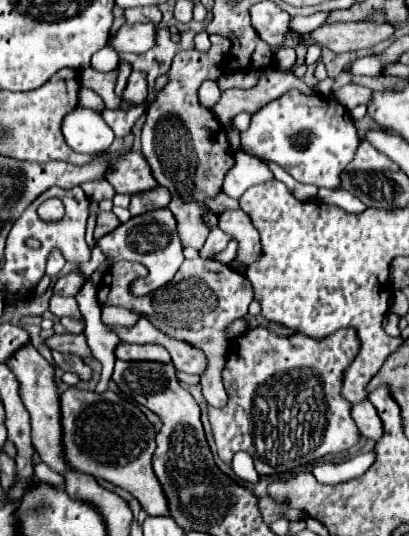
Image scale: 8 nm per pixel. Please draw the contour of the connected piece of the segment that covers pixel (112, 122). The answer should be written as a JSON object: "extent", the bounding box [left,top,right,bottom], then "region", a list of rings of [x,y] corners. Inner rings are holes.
{"extent":[102,105,144,137],"region":[[[138,105],[138,107],[132,107],[128,111],[122,111],[122,109],[104,109],[102,111],[102,117],[104,121],[108,123],[108,127],[114,131],[116,137],[126,137],[132,129],[132,125],[136,123],[136,119],[144,113],[144,105]]]}

